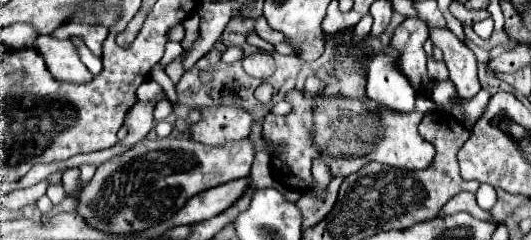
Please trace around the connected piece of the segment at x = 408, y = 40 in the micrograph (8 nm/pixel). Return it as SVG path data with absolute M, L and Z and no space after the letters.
M407 17L395 29L395 35L391 39L391 45L401 51L399 67L417 91L423 91L423 87L429 83L427 57L423 51L423 43L427 35L429 35L429 27L423 19Z

